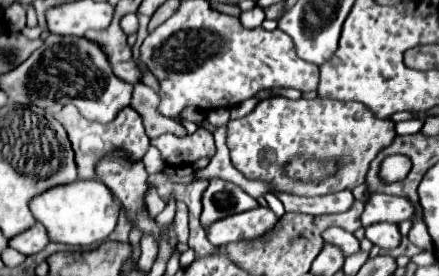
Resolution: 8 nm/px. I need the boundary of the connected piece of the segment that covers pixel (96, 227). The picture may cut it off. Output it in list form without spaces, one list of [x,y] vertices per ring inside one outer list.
[[[80,179],[70,185],[52,187],[50,191],[44,191],[30,201],[30,211],[36,217],[36,221],[40,221],[46,227],[50,241],[74,247],[90,247],[106,241],[118,225],[120,209],[122,205],[114,199],[112,191],[104,187],[104,183]]]

